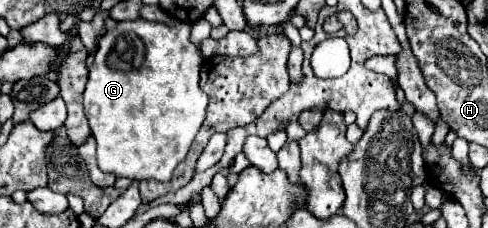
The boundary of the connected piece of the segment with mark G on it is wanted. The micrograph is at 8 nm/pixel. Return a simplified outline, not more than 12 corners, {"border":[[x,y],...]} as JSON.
{"border":[[119,22],[85,114],[105,174],[169,182],[209,104],[191,26]]}

